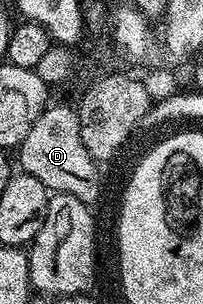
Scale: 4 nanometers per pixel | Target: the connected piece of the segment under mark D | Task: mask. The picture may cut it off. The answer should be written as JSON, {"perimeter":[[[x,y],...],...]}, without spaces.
{"perimeter":[[[48,104],[18,146],[17,154],[18,168],[33,175],[33,179],[41,179],[52,194],[73,195],[88,203],[98,199],[100,166],[91,158],[89,151],[85,151],[85,143],[81,143],[81,123],[72,106],[70,109],[67,105]]]}

